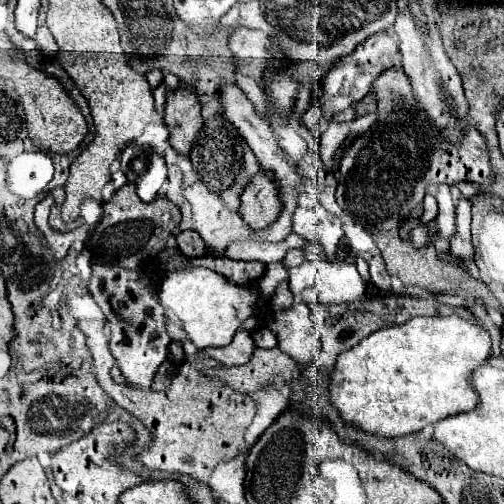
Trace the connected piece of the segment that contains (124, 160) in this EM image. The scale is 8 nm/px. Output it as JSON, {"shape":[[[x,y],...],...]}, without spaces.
{"shape":[[[130,144],[122,152],[120,170],[126,174],[128,182],[136,186],[136,194],[142,202],[152,202],[166,180],[164,158],[150,146]]]}

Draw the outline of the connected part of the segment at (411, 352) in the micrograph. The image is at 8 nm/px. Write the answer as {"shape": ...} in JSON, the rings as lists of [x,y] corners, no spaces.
{"shape":[[[456,314],[452,316],[416,316],[402,326],[382,328],[368,338],[364,338],[354,348],[340,352],[336,358],[336,366],[330,372],[328,392],[330,404],[338,410],[340,418],[346,426],[352,426],[364,434],[398,438],[406,434],[416,434],[428,424],[436,424],[438,420],[468,412],[478,404],[476,392],[468,386],[468,376],[478,366],[486,364],[490,354],[490,336],[480,326],[474,326]]]}

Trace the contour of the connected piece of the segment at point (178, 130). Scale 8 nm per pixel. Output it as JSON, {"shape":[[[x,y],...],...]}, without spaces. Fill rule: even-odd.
{"shape":[[[180,86],[176,92],[168,92],[164,122],[170,130],[170,146],[178,154],[188,156],[194,140],[198,138],[198,132],[204,126],[198,94],[188,86]]]}

